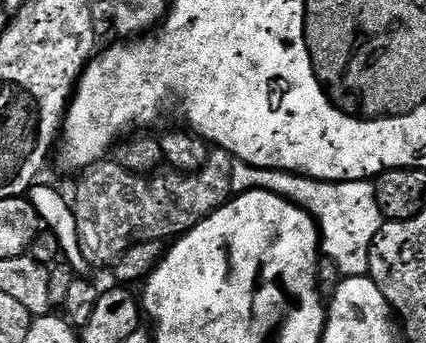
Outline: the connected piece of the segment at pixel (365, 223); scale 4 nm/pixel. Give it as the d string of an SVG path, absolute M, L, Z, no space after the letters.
M240 160L232 162L232 190L241 192L273 192L284 200L291 200L305 208L320 229L320 247L323 255L338 266L341 277L367 276L370 246L378 234L382 217L376 185L366 180L313 180L294 172L278 172L270 168L253 168Z

